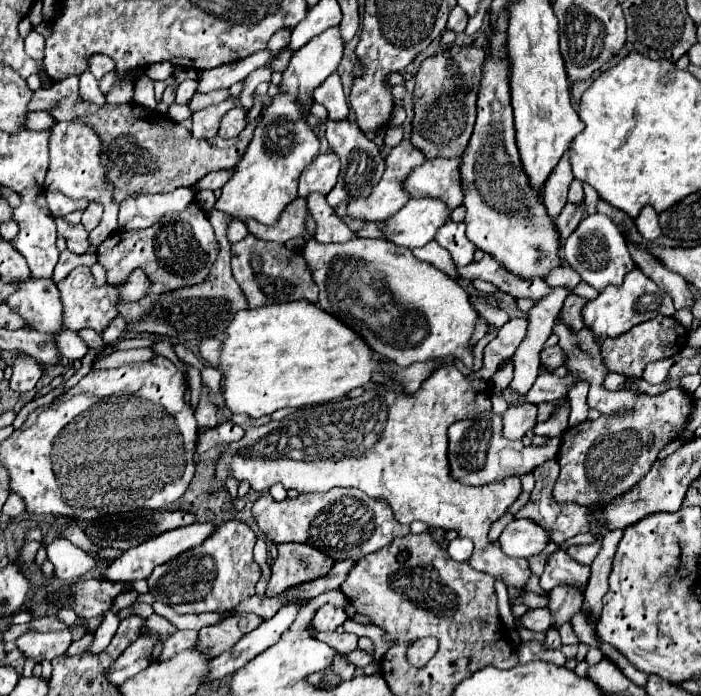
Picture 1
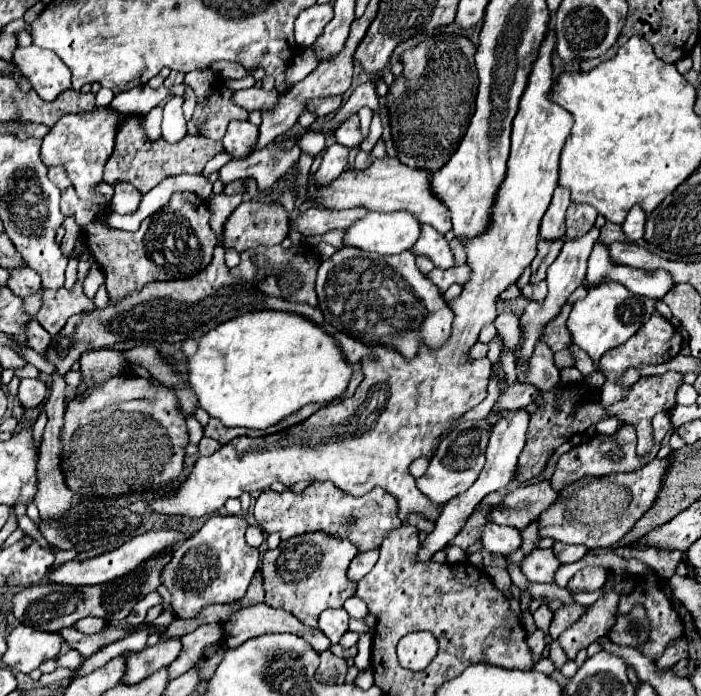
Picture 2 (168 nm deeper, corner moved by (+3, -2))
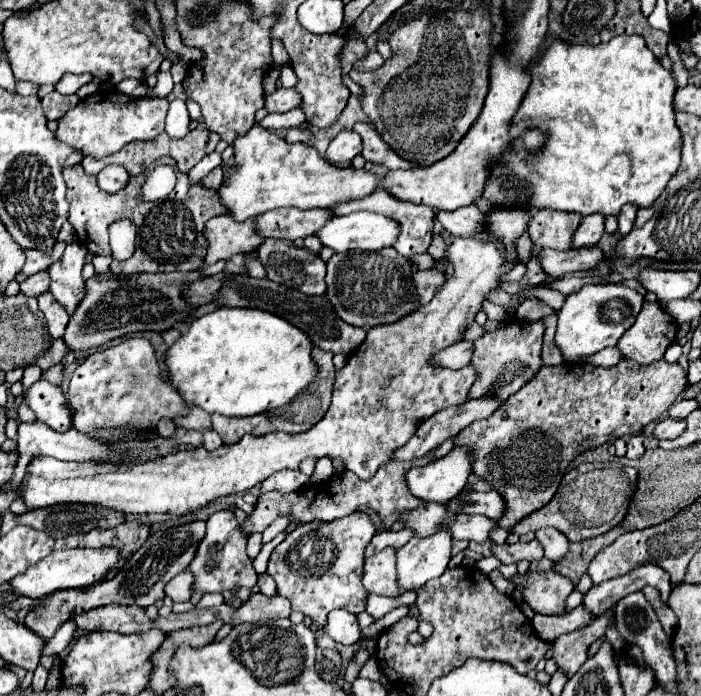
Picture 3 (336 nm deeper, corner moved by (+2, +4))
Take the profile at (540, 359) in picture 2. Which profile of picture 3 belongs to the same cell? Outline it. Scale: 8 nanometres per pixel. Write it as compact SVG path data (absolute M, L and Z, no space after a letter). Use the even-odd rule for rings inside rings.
M513 318L507 322L507 326L493 332L485 332L485 336L475 340L471 366L475 368L477 378L469 390L467 400L495 396L505 402L509 396L519 392L527 384L527 380L541 368L543 332L545 332L545 326L541 320L527 322L521 326L519 320Z

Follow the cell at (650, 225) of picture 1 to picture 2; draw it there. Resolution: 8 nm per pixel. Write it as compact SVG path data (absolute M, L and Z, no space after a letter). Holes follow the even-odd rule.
M634 206L628 212L628 216L626 216L624 224L622 224L626 238L632 240L632 242L644 238L644 226L646 226L646 214L644 214L644 210L640 206Z

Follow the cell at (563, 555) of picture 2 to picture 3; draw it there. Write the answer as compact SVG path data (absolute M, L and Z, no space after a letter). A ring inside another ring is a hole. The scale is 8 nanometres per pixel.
M541 528L535 532L537 542L543 546L545 558L557 562L561 560L561 556L565 556L567 548L569 548L569 540L565 540L565 536L561 532L557 532L555 528Z

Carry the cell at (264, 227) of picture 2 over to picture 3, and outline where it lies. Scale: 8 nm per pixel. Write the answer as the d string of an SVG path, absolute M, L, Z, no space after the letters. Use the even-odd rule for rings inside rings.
M229 214L211 218L205 224L203 236L209 242L205 264L215 264L219 260L227 260L239 252L257 250L263 244L263 238L257 238L253 220L235 222Z

